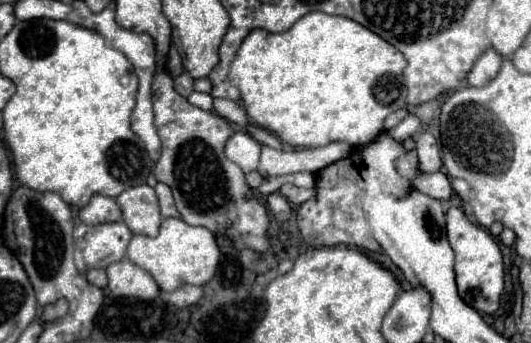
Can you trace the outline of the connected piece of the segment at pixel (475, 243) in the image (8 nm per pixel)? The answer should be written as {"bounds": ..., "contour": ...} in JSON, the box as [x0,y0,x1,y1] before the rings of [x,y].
{"bounds":[447,206,505,314],"contour":[[[455,206],[447,210],[447,236],[455,252],[455,275],[459,296],[465,300],[465,304],[475,308],[477,312],[493,314],[501,304],[503,282],[505,282],[503,254],[499,250],[497,240],[481,226],[475,226],[473,222],[469,222],[463,210]]]}

